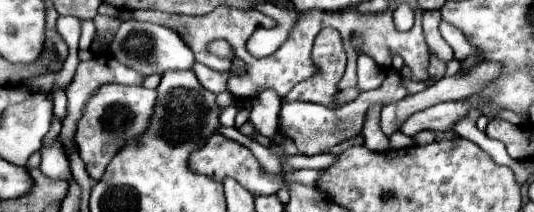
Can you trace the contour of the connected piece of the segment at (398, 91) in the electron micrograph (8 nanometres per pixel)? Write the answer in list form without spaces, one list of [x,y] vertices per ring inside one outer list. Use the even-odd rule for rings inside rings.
[[[390,68],[386,72],[386,78],[384,78],[380,88],[370,90],[370,92],[362,92],[356,100],[352,100],[352,102],[348,102],[348,104],[344,104],[342,108],[336,108],[336,110],[330,110],[326,106],[318,106],[318,104],[312,104],[312,102],[288,102],[288,100],[284,100],[282,110],[280,110],[280,124],[282,124],[282,128],[286,128],[286,132],[290,132],[290,138],[296,142],[296,148],[302,154],[306,154],[306,156],[320,154],[322,150],[362,132],[362,124],[364,124],[366,110],[368,110],[370,104],[376,104],[376,102],[390,104],[390,102],[402,100],[408,94],[408,90],[402,86],[400,80],[402,80],[400,72]]]

